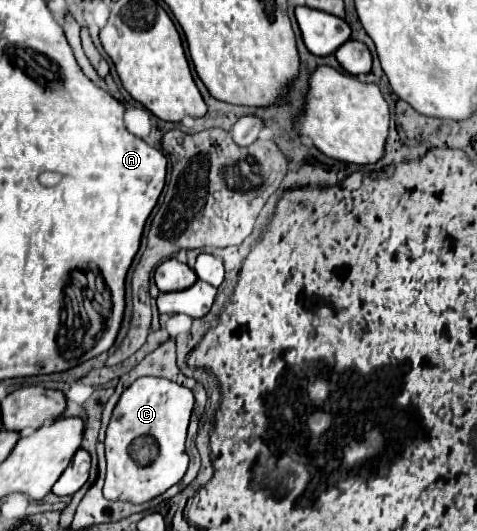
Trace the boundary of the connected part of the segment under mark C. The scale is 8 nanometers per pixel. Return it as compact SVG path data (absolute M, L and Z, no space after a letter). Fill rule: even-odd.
M140 377L136 379L116 403L108 429L106 429L106 483L104 483L104 497L110 501L130 501L130 503L144 503L166 489L182 481L188 469L188 455L186 455L186 431L190 413L194 407L194 395L190 389L160 377ZM140 435L150 435L158 441L158 457L148 465L140 467L130 461L130 441Z

